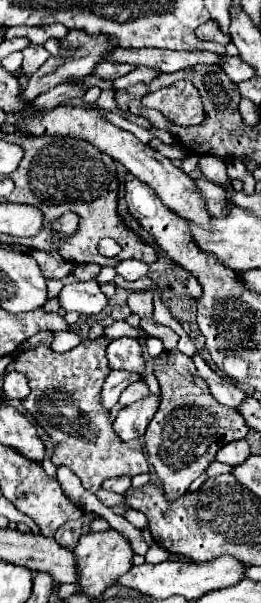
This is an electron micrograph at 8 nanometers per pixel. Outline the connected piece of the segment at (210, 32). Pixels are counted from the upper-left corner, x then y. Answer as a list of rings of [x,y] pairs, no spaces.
[[[214,20],[204,22],[204,24],[196,30],[196,34],[198,34],[200,38],[214,40],[214,42],[220,42],[220,44],[228,44],[228,42],[230,42],[230,36],[228,36],[228,34],[224,34],[224,32],[220,30],[220,26],[218,26]]]

